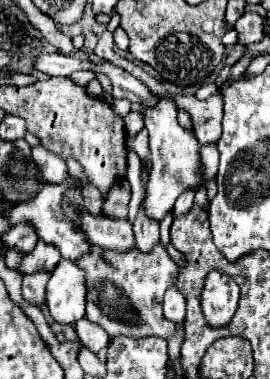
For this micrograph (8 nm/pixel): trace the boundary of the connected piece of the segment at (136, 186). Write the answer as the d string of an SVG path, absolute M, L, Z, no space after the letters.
M130 151L127 154L128 170L127 170L127 181L131 186L132 197L130 200L130 211L128 211L128 219L132 221L140 209L140 203L142 202L145 191L144 182L142 181L142 160L138 155Z

